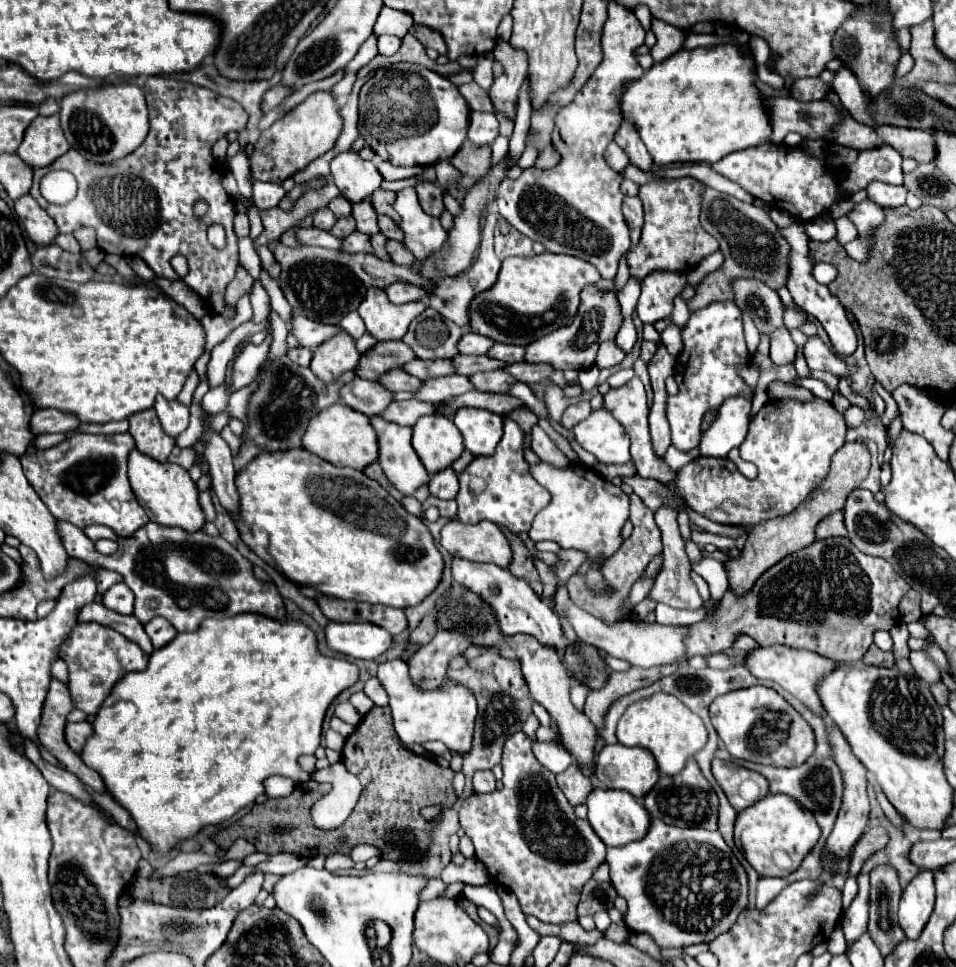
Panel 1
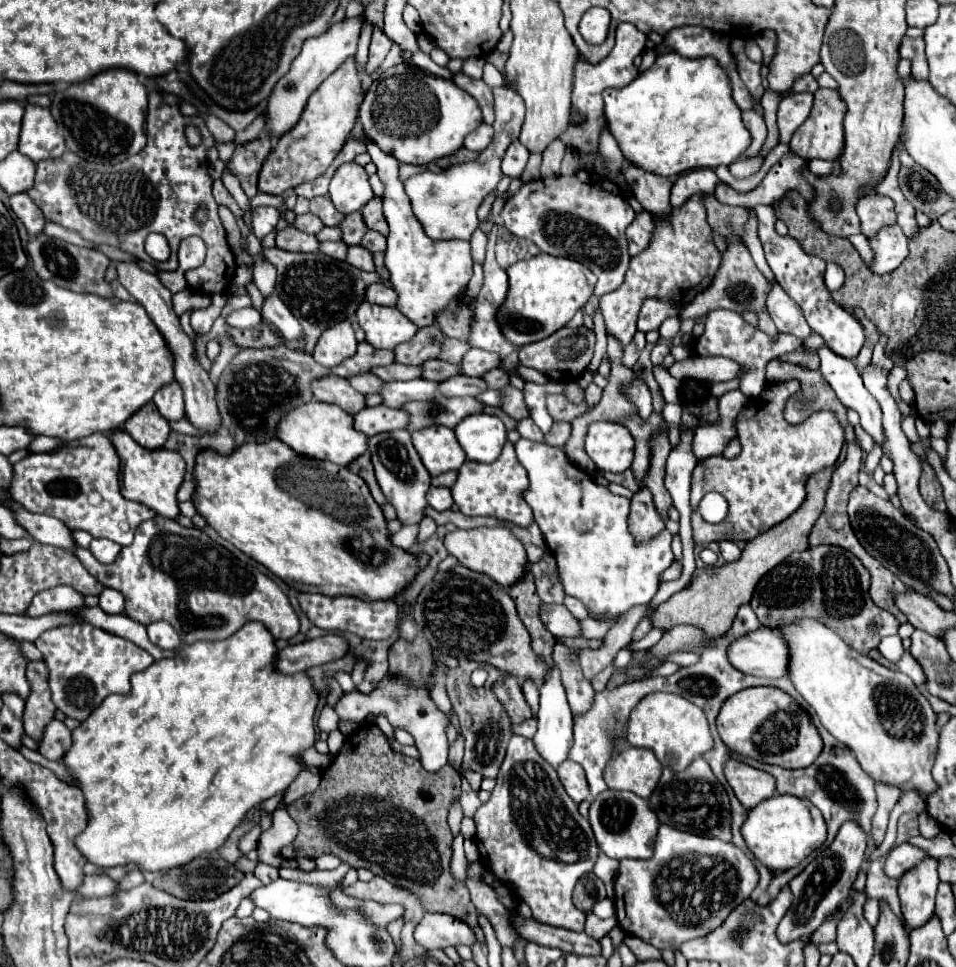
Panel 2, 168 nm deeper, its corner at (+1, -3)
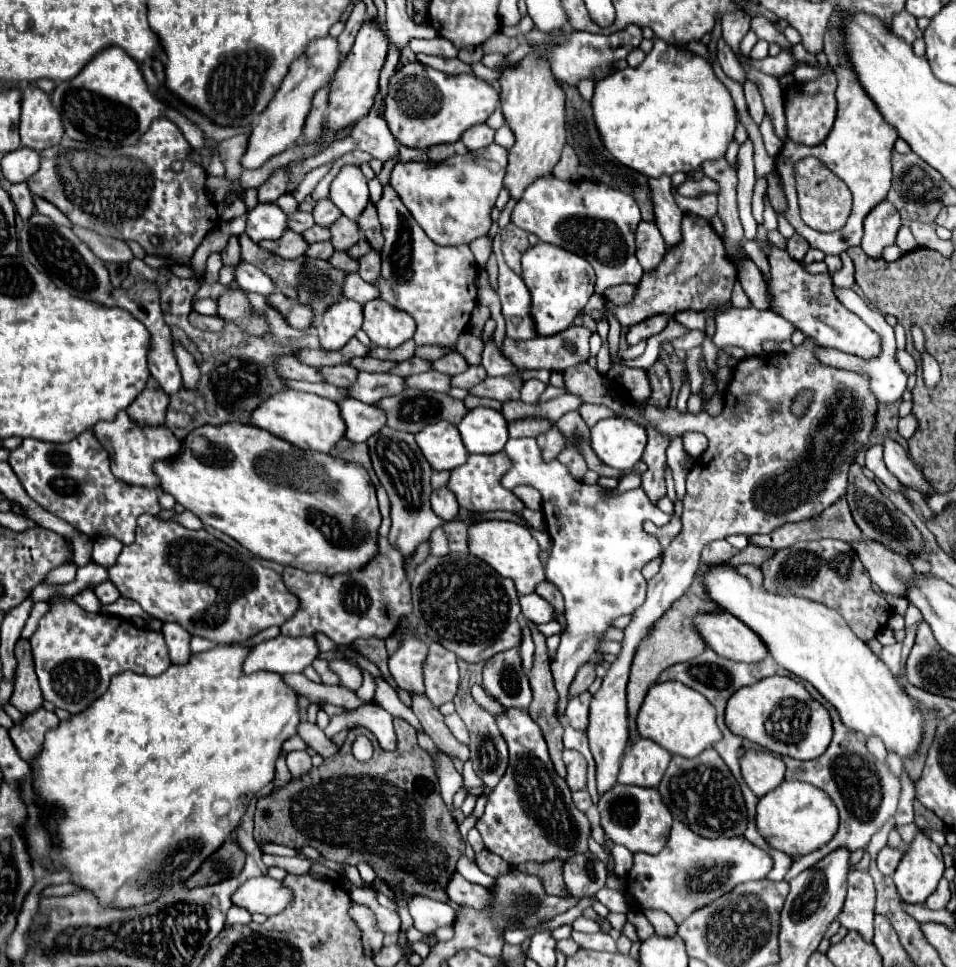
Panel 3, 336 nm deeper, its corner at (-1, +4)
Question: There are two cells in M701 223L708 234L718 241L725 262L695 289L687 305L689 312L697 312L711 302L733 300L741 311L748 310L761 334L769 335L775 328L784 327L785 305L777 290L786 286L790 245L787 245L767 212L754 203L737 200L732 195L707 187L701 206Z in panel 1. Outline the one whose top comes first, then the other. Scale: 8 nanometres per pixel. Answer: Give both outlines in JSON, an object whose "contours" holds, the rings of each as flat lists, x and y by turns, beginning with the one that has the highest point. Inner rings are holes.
{"contours":[[[707,187,701,206,701,223,708,234,718,241,725,262,695,289,695,294,687,305,689,312,697,312,702,307,708,307,711,302,733,300,731,283,734,278,759,278,775,291,786,286,787,254,790,245,787,245,784,237,778,232,777,225,763,208]],[[734,278,731,283,735,306,752,316,756,328,761,334,769,335,775,328,784,327,782,304,777,291,770,288,759,278]]]}

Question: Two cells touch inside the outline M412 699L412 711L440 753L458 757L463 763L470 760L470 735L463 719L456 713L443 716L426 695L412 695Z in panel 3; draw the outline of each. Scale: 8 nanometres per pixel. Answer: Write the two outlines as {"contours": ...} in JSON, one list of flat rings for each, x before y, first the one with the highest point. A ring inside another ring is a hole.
{"contours":[[[412,695,412,711,419,718,423,731,435,742,440,753,458,757,461,761,470,760,468,745,457,741,444,722,444,716,439,708,433,706,426,695]],[[454,713,450,716,444,716,444,722,457,741,463,745,470,744,470,735,467,725,463,722,463,719,458,716,458,714]]]}

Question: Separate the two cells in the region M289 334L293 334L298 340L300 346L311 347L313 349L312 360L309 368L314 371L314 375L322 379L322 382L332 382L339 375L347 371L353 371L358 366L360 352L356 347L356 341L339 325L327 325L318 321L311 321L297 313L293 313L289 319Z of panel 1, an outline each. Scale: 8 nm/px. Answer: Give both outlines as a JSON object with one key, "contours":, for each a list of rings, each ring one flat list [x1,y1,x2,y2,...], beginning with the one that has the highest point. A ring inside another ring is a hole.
{"contours":[[[293,313,289,319,289,334,293,334,300,346,317,348,322,342,338,334,341,330,339,325,327,325,318,321,311,321,297,313]],[[341,329,338,334,313,349,309,368,314,371,315,376,326,383,339,378,342,373,353,371,355,366,358,366,361,355,356,350,356,341,348,332]]]}

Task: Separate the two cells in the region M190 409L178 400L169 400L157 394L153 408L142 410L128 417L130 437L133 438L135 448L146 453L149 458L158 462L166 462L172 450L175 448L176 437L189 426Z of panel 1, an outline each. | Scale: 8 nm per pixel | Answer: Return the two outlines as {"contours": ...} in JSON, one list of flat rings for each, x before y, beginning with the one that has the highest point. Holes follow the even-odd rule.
{"contours":[[[157,394,154,403,158,419,160,419,162,429,166,434,174,438,179,437,189,426,190,409,178,400,169,400]],[[154,407,130,415,128,423,128,432,134,440,135,448,158,462,164,463,168,460,175,448,176,439,162,429]]]}

